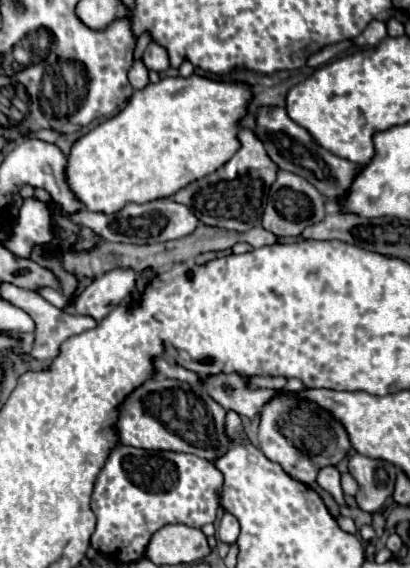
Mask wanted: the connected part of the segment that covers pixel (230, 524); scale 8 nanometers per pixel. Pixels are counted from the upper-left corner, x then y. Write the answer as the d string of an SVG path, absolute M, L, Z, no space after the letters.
M224 513L222 521L220 521L220 533L218 533L220 541L234 543L238 539L238 531L240 531L238 519L234 519L234 515L230 515L230 513Z

